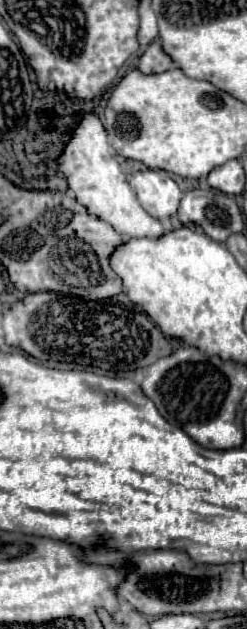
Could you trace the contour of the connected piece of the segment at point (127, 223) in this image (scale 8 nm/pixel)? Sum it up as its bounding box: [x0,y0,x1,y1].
[59,116,167,240]

